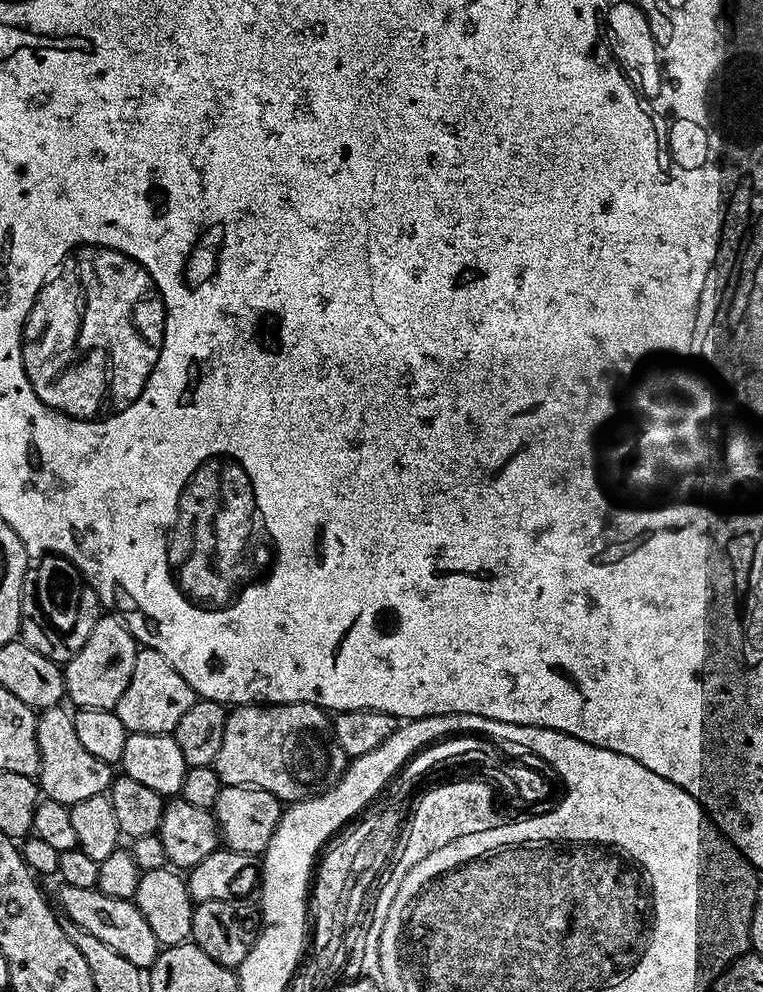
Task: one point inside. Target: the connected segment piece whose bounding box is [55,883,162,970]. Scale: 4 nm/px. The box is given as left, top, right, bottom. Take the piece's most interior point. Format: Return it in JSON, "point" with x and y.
{"point":[119,923]}

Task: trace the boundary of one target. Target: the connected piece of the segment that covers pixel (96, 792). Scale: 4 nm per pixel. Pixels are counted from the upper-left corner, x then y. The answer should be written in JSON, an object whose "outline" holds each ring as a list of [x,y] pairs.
{"outline":[[[64,706],[43,709],[36,718],[38,750],[40,751],[40,775],[38,787],[45,797],[69,806],[86,798],[103,796],[111,788],[114,779],[113,765],[94,758],[82,746],[78,733],[74,731],[73,713]]]}

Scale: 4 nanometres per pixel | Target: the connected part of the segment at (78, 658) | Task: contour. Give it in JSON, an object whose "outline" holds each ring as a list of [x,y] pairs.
{"outline":[[[116,614],[101,615],[82,648],[63,665],[65,697],[72,699],[77,709],[115,709],[135,672],[137,651],[138,641],[123,619]]]}

